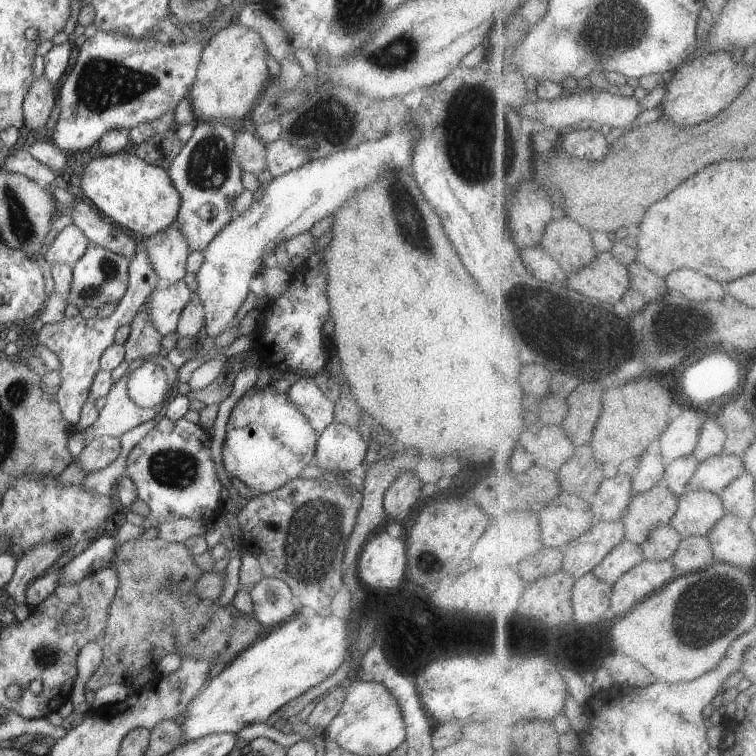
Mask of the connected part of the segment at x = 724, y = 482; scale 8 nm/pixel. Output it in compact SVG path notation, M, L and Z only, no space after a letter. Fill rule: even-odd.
M720 454L716 458L706 460L698 474L694 476L694 488L698 490L712 490L722 494L734 480L738 480L748 466L736 454Z

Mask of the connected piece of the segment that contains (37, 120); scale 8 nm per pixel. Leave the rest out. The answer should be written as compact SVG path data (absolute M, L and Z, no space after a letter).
M38 77L30 85L23 100L23 117L32 132L46 126L54 106L57 104L59 87L46 77Z

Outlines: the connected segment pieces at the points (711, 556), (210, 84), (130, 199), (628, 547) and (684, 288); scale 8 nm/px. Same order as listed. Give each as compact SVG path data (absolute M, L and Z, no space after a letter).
M705 536L685 538L675 554L674 562L678 575L682 576L705 570L719 561L711 538Z
M236 22L228 23L208 40L188 94L197 116L196 122L248 116L272 78L268 72L269 50L264 41L256 30Z
M131 147L116 154L94 156L94 158L84 166L82 176L79 176L76 182L80 188L82 188L82 192L94 202L94 206L96 206L100 212L106 214L114 224L117 224L120 228L132 230L132 232L143 236L144 239L168 228L172 222L177 220L181 196L178 194L176 188L174 188L169 177L169 172L162 167L154 166L152 163L146 162L143 158L140 158Z
M622 542L618 550L614 550L602 566L596 568L596 576L604 582L616 584L626 573L630 573L646 560L645 548L637 542Z
M680 270L670 274L667 279L671 292L684 293L689 299L698 302L724 301L730 296L722 282L696 270Z

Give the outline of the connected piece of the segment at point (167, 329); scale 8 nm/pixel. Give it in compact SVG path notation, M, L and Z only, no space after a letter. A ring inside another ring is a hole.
M183 280L162 284L149 294L142 310L149 312L155 329L164 337L177 330L180 313L193 296Z

